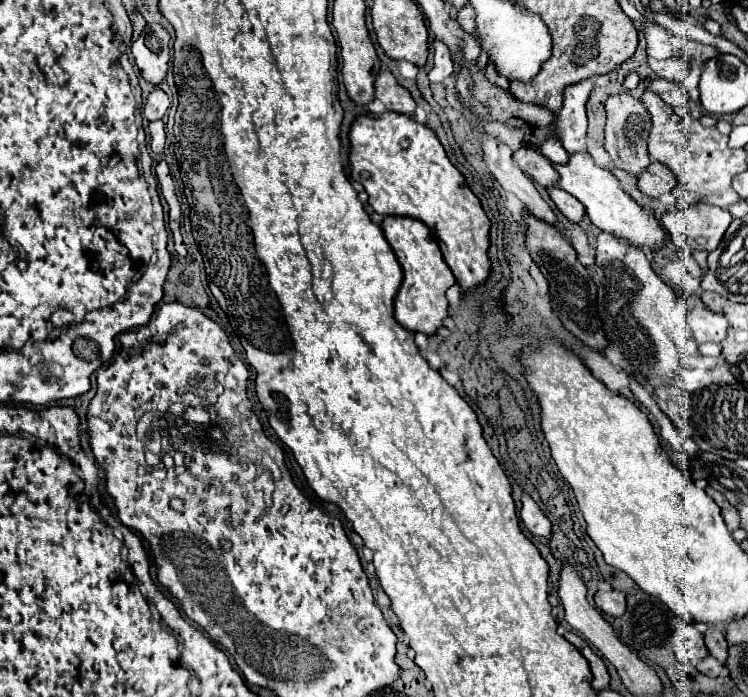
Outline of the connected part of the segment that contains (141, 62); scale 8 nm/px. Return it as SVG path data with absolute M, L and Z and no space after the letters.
M146 24L138 40L134 40L132 44L134 62L138 66L140 76L152 82L154 86L158 86L166 76L166 68L170 60L168 42L170 42L170 34L166 32L166 28L162 28L160 24Z

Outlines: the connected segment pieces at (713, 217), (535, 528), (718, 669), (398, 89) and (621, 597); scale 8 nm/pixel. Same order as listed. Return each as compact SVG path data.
M696 202L684 210L666 212L662 216L662 224L678 248L688 246L706 252L716 250L730 222L732 216L728 210L708 202Z
M522 494L522 510L520 510L520 518L524 522L524 526L534 534L534 536L542 536L548 538L550 536L550 520L544 516L544 512L538 508L538 504L532 500L530 494Z
M708 654L702 662L698 662L698 664L696 664L696 668L698 668L702 674L706 674L706 676L716 678L716 676L720 676L720 674L722 674L722 668L724 668L724 666L722 666L720 662L716 662L712 654Z
M380 70L374 82L376 98L386 106L386 110L400 112L400 114L414 114L416 102L412 100L410 92L402 88L390 70Z
M618 590L596 592L594 602L604 614L610 614L610 616L616 616L616 618L620 618L626 612L626 594L618 592Z

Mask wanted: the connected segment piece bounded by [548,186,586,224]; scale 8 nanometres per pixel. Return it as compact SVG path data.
M558 186L548 188L548 192L550 192L550 198L554 200L556 208L558 208L570 222L578 224L578 222L584 218L586 210L584 210L584 206L582 206L576 198L570 198L570 194L566 194L566 192L564 192L562 188L558 188Z

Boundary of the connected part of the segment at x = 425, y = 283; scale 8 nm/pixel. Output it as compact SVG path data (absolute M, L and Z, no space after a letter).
M384 216L380 226L404 272L402 286L394 296L394 318L410 332L434 334L442 324L442 318L448 316L448 300L444 294L456 282L456 278L444 262L438 242L424 222L418 222L414 218Z

